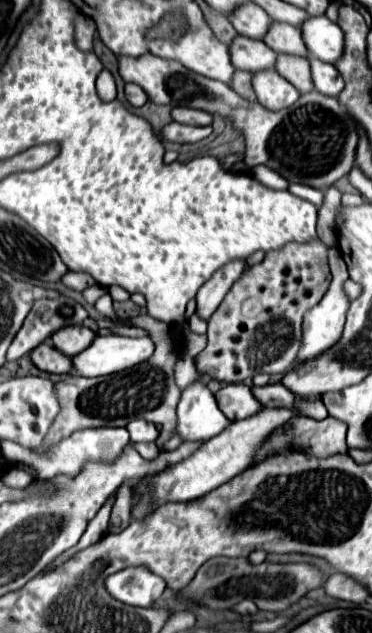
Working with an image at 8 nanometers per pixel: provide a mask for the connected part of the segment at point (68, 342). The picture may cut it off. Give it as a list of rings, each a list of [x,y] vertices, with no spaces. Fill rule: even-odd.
[[[76,325],[76,327],[62,327],[60,331],[56,331],[56,335],[52,335],[50,343],[64,355],[74,357],[80,351],[84,351],[92,339],[94,339],[94,331],[90,331],[84,325]]]

